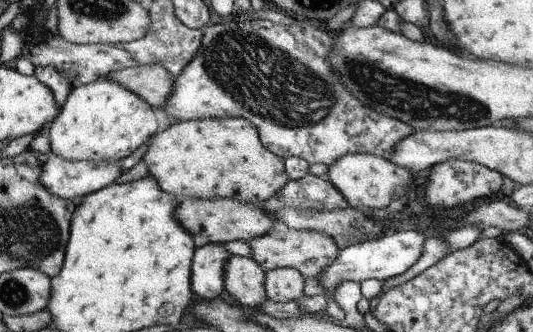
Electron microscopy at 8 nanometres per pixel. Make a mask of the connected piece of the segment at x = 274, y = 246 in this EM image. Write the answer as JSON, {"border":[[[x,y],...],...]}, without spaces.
{"border":[[[276,222],[267,234],[250,240],[248,244],[254,255],[252,259],[265,272],[276,268],[294,268],[306,279],[321,275],[321,271],[339,254],[339,247],[332,236],[316,230],[295,230],[282,222]]]}

